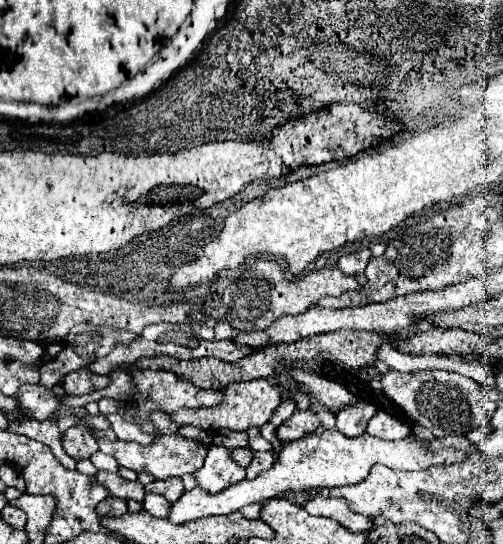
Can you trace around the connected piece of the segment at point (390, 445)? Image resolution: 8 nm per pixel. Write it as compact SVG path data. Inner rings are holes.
M322 431L312 433L308 437L296 439L292 443L286 443L280 451L280 461L276 461L276 467L262 471L256 479L244 479L242 483L230 485L220 493L208 493L200 487L186 491L170 509L170 521L180 525L188 523L192 519L208 517L208 515L226 515L242 509L250 503L264 503L274 497L284 497L286 493L298 493L298 491L316 491L316 489L332 489L342 485L354 485L368 477L370 467L376 463L382 463L390 469L398 471L420 471L432 465L450 465L464 461L466 453L460 449L442 449L442 451L430 451L428 441L420 441L414 437L404 437L402 441L388 441L374 435L358 435L358 437L346 437L340 431Z

